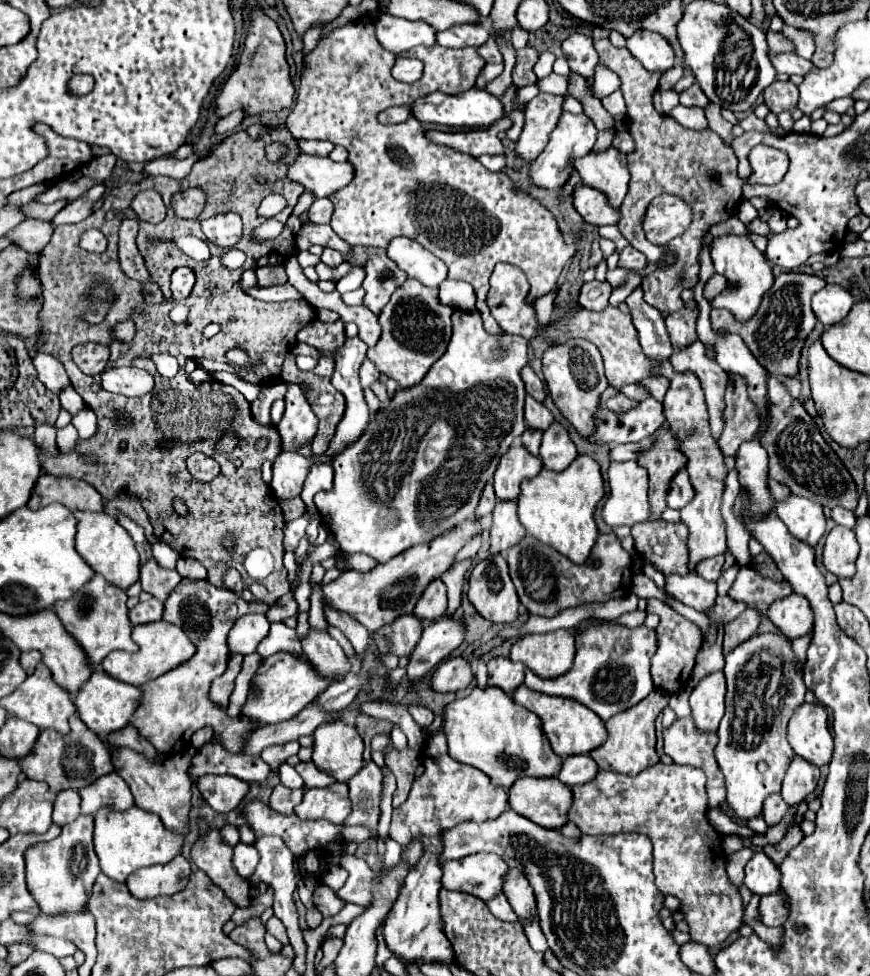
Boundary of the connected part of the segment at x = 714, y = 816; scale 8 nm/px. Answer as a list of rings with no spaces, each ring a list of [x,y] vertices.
[[[710,810],[708,812],[708,820],[712,824],[714,830],[720,830],[720,834],[742,834],[742,836],[754,836],[754,832],[746,826],[740,826],[740,824],[734,824],[730,820],[728,814],[724,814],[722,810]]]

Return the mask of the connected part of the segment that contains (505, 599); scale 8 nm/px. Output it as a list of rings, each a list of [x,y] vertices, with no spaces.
[[[490,554],[486,560],[480,560],[468,578],[468,600],[476,608],[480,616],[494,624],[510,624],[518,618],[518,596],[514,590],[514,584],[508,576],[508,564],[502,554]]]

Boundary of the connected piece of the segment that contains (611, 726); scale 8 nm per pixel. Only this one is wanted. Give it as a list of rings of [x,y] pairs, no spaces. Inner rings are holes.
[[[652,690],[652,694],[648,694],[648,698],[644,698],[640,704],[608,718],[604,722],[606,730],[608,730],[608,740],[594,748],[590,752],[592,760],[598,764],[600,770],[612,770],[612,772],[620,772],[620,774],[638,774],[640,770],[644,770],[650,764],[656,764],[660,758],[656,754],[656,732],[654,732],[654,720],[656,716],[668,706],[670,696],[662,694],[664,690]]]

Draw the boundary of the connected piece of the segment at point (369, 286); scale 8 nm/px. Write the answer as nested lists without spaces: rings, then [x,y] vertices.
[[[384,252],[370,254],[366,262],[366,278],[362,284],[366,288],[364,306],[370,308],[374,314],[380,314],[394,290],[404,284],[404,280],[406,274],[398,270],[398,266]]]

